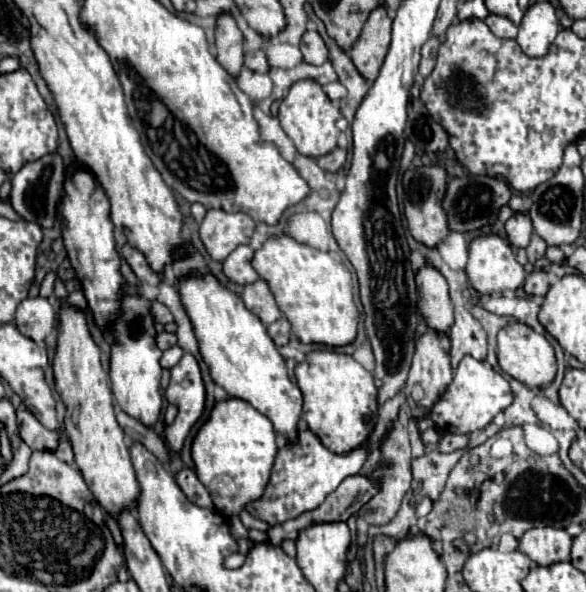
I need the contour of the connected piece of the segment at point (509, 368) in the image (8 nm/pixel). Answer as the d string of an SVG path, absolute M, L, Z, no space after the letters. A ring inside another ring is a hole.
M511 322L503 326L497 334L497 358L499 366L513 376L515 380L523 382L529 388L545 388L545 384L553 382L557 364L555 364L555 352L549 340L543 334L537 334L531 326L523 322Z

